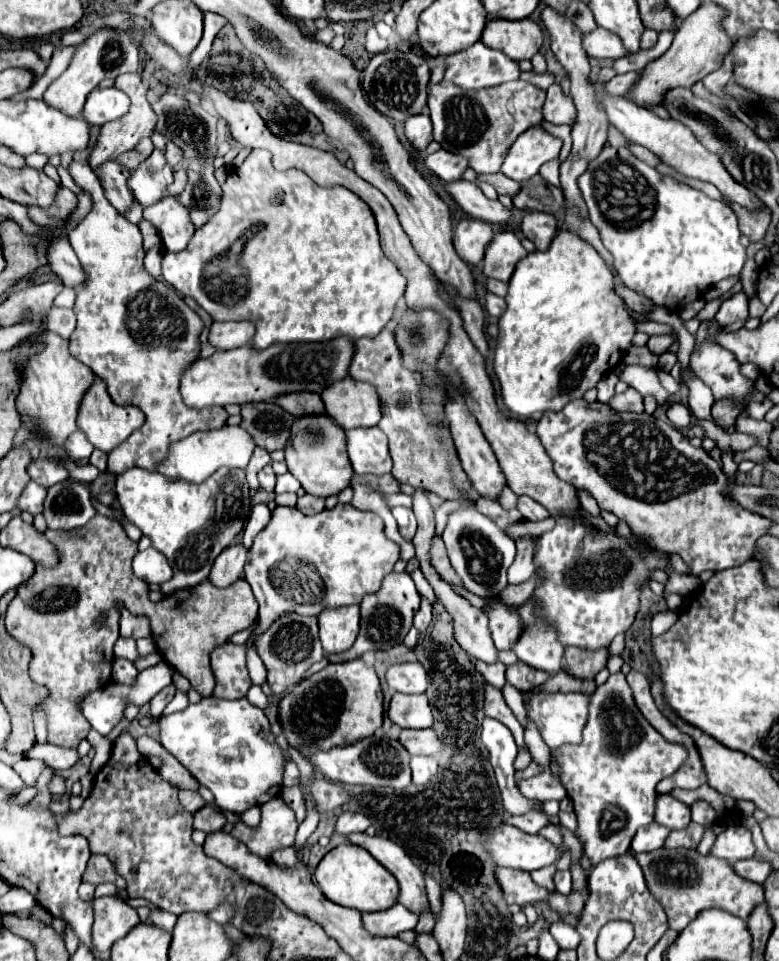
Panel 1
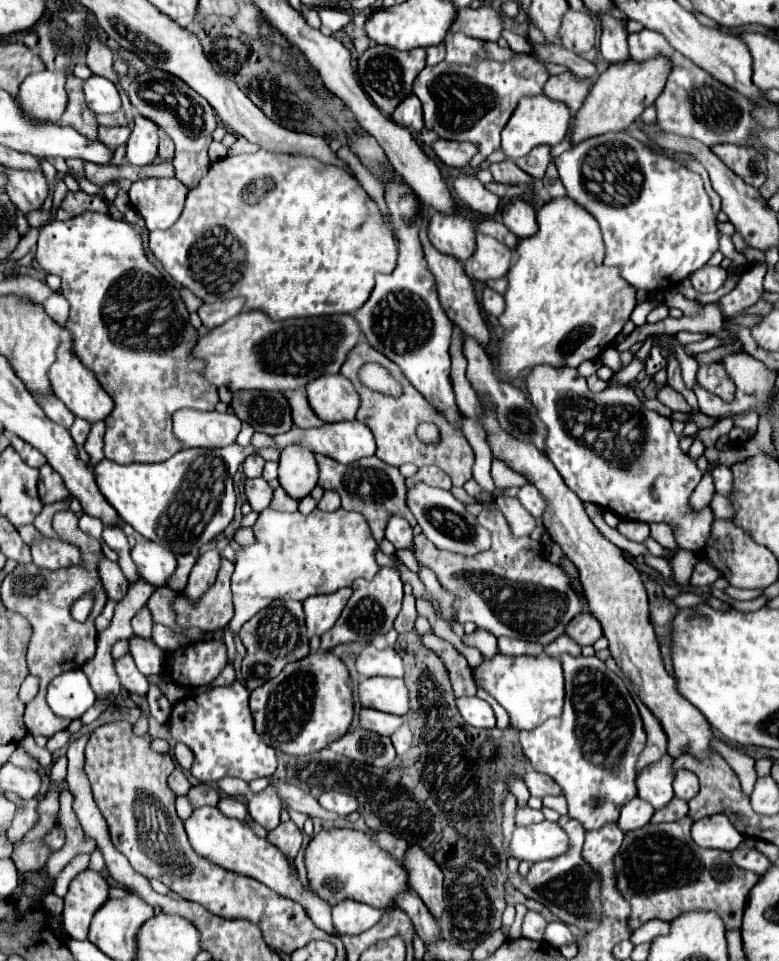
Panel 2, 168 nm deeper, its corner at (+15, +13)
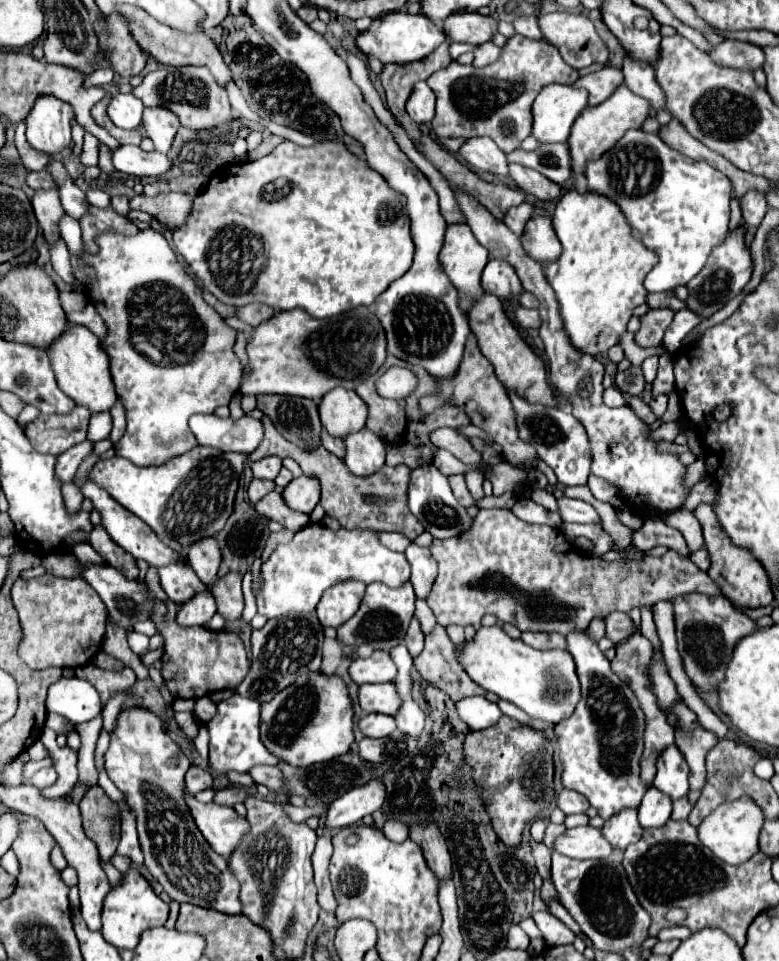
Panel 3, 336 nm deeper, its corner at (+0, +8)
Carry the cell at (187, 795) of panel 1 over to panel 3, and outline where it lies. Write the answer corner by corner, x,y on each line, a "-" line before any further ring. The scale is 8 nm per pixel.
191,766
187,770
187,774
185,774
185,786
187,786
187,792
197,794
197,792
201,792
205,788
211,788
213,786
213,778
201,766

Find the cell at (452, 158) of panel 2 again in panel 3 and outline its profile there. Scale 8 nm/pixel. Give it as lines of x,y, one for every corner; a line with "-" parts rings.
471,138
461,146
459,154
471,168
479,172
509,176
507,154
491,138

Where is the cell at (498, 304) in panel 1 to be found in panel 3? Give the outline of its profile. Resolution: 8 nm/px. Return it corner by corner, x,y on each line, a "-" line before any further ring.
517,308
517,322
523,328
539,328
541,324
541,316
537,310
527,310
527,308

